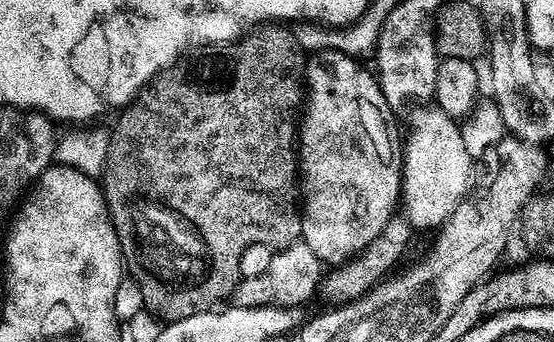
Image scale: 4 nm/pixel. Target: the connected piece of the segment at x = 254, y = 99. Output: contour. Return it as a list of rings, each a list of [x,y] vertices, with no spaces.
[[[253,20],[245,24],[245,28],[233,32],[229,36],[223,38],[199,38],[195,42],[191,42],[189,48],[185,48],[181,52],[173,55],[173,60],[164,63],[163,68],[156,68],[151,74],[151,78],[145,82],[144,88],[137,90],[137,95],[130,99],[124,108],[120,109],[117,125],[111,128],[109,132],[109,145],[107,146],[107,162],[105,169],[101,172],[99,183],[101,191],[105,194],[105,206],[109,211],[109,220],[113,223],[113,229],[119,240],[121,247],[121,258],[123,261],[124,271],[127,273],[128,279],[134,280],[139,286],[139,294],[143,294],[143,308],[146,313],[152,313],[157,320],[161,322],[172,322],[174,320],[182,320],[183,318],[191,318],[191,314],[199,314],[200,312],[208,312],[216,309],[218,305],[229,295],[231,297],[238,291],[238,287],[242,282],[240,272],[240,258],[243,252],[249,246],[256,243],[263,243],[274,250],[280,250],[296,244],[301,240],[301,206],[303,203],[303,192],[299,187],[299,113],[303,108],[303,97],[307,92],[307,81],[305,78],[305,65],[307,63],[307,52],[301,49],[301,44],[297,41],[297,36],[293,32],[288,32],[284,28],[284,23],[274,22],[272,20]]]

